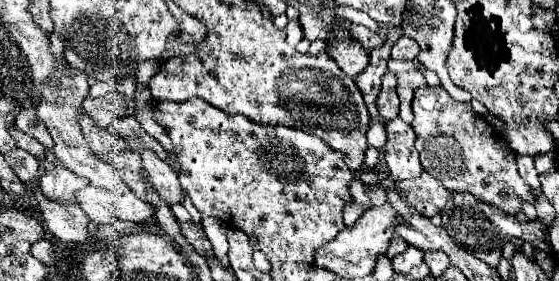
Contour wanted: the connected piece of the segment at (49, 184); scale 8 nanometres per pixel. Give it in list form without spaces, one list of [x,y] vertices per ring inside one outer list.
[[[56,164],[54,168],[46,170],[46,174],[40,178],[40,186],[44,194],[52,200],[62,200],[62,202],[76,202],[74,192],[78,188],[86,188],[90,182],[86,178],[80,178],[72,174],[72,170]]]

